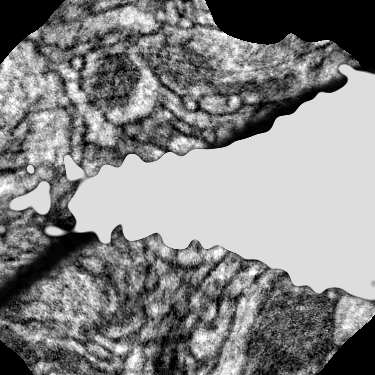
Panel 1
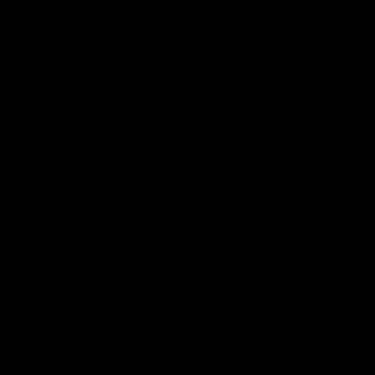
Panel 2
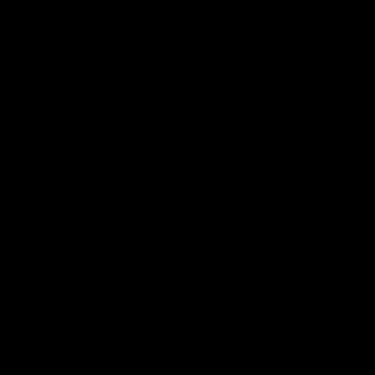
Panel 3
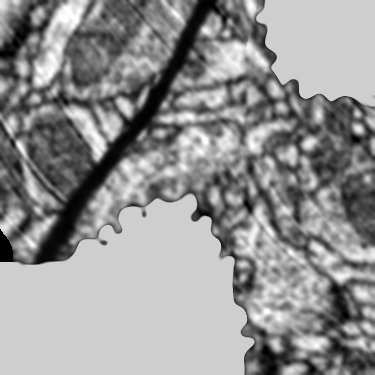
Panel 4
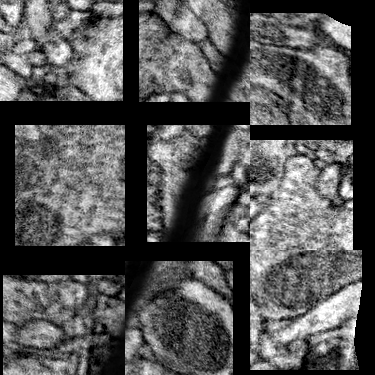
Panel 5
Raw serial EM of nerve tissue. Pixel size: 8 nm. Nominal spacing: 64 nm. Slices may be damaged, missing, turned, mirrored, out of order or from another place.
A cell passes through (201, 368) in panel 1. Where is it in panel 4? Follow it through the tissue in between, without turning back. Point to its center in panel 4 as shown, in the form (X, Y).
(363, 293)

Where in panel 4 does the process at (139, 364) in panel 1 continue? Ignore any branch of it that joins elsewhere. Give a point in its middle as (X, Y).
(312, 342)

